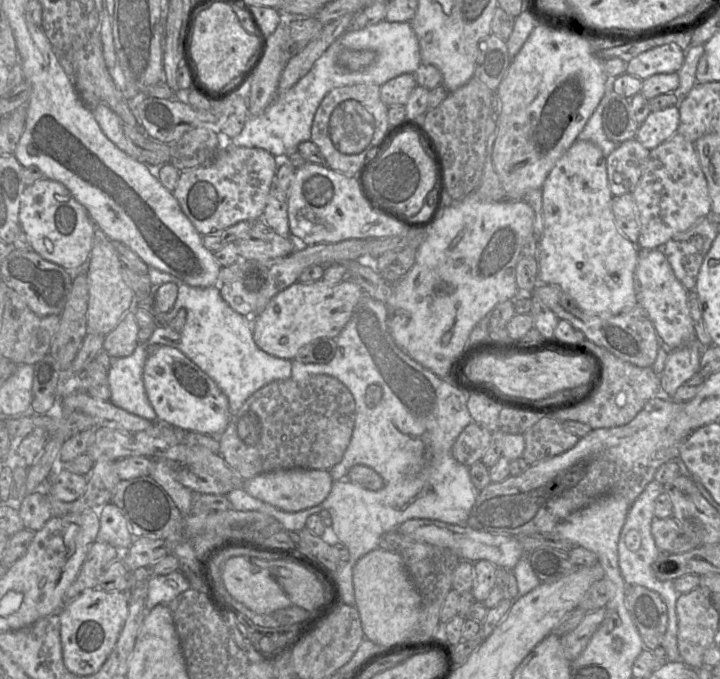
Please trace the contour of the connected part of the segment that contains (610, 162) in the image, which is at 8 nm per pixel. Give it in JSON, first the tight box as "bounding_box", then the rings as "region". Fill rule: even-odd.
{"bounding_box":[606,139,650,196],"region":[[[637,139],[618,145],[606,157],[608,184],[613,196],[632,193],[642,175],[650,150]]]}

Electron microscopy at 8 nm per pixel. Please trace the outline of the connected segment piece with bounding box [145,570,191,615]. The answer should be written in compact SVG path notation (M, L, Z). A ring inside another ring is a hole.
M179 570L166 575L152 576L147 583L145 615L156 605L168 605L179 594L191 588L188 579Z

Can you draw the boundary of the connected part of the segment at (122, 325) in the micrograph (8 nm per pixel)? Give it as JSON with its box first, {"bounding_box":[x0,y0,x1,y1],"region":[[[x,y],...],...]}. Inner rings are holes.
{"bounding_box":[103,310,139,358],"region":[[[134,310],[128,311],[119,321],[118,325],[105,335],[103,350],[112,358],[131,355],[138,345],[137,334],[139,328]]]}

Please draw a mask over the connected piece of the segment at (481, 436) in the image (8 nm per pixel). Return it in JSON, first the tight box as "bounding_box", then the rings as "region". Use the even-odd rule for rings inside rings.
{"bounding_box":[452,422,492,468],"region":[[[472,422],[456,439],[452,454],[459,463],[470,468],[476,462],[481,461],[492,437],[492,432],[480,424]]]}

